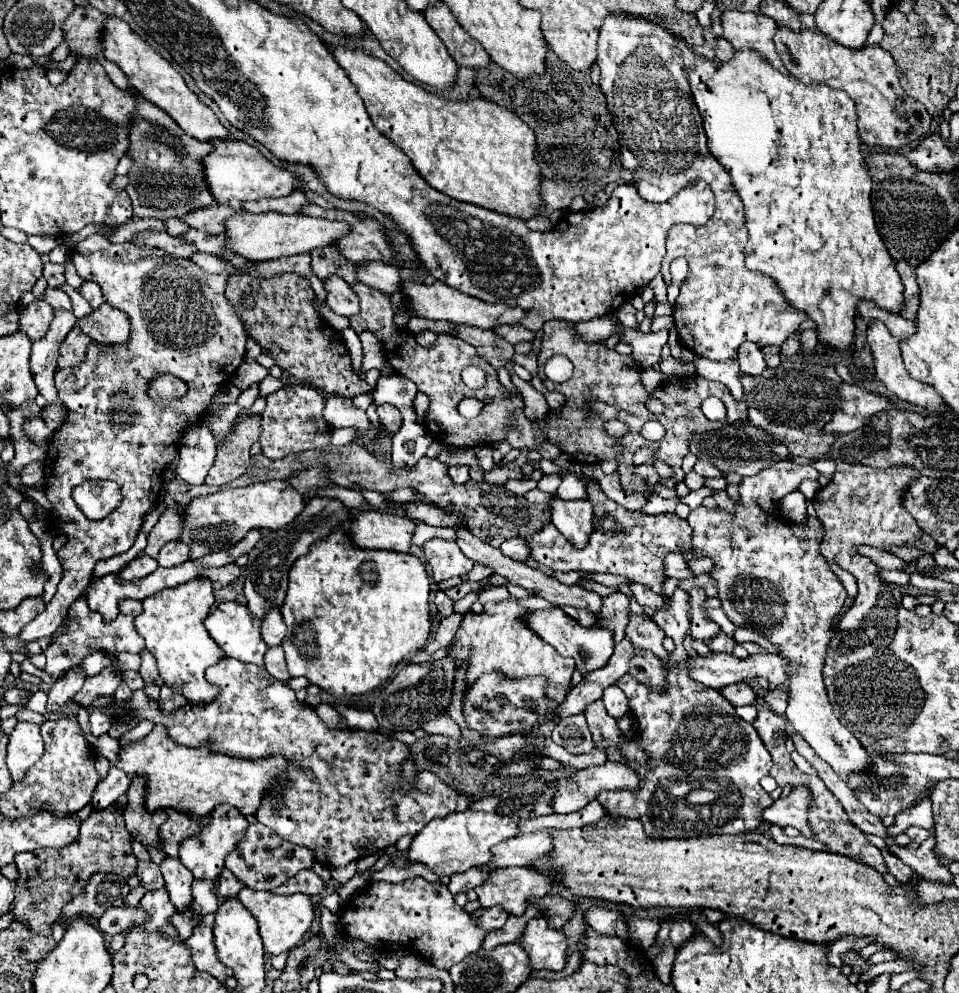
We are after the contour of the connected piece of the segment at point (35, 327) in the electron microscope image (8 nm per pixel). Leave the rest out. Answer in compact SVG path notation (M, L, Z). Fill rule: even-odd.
M44 300L40 302L32 302L30 306L26 306L26 310L20 312L20 332L26 334L32 342L44 338L44 332L48 330L48 324L52 322L52 312L54 308L50 304L46 304Z

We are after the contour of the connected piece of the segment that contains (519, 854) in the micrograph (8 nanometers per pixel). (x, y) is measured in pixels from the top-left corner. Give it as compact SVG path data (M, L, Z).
M548 832L520 834L506 842L500 842L492 848L492 858L488 864L480 866L482 870L496 870L506 866L528 866L540 856L548 856L552 850L552 838Z

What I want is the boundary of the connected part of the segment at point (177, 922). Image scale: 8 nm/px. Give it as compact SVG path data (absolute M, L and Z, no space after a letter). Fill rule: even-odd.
M186 912L186 914L174 914L172 916L172 924L178 928L178 934L180 934L180 940L186 940L190 938L192 930L200 924L200 916L194 914L194 912Z

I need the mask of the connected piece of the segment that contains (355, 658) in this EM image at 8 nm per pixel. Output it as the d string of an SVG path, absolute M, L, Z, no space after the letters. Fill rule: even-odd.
M344 526L334 528L326 538L316 540L310 546L310 552L306 556L300 556L290 572L288 572L288 592L286 592L286 600L284 606L280 608L282 618L288 626L288 636L284 638L284 652L286 652L286 664L292 676L304 676L310 680L310 684L320 686L322 690L334 694L334 696L352 696L352 694L368 694L372 690L376 690L384 680L390 680L398 668L398 664L402 664L410 654L418 652L424 648L428 634L430 634L430 610L428 610L428 594L430 594L430 580L426 576L426 568L424 564L412 556L412 554L400 554L400 552L390 552L390 550L366 550L366 548L358 548L352 540L350 534Z

